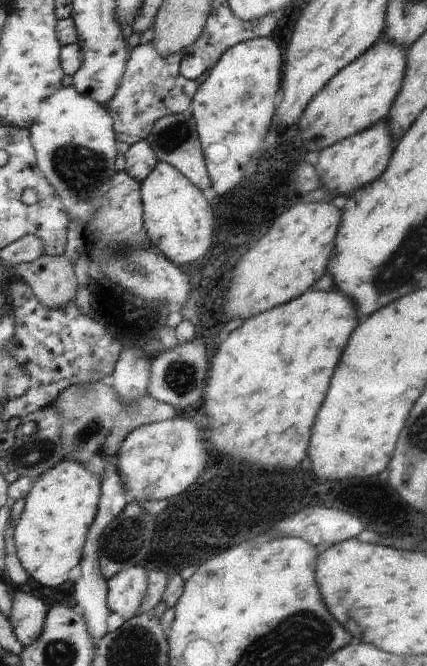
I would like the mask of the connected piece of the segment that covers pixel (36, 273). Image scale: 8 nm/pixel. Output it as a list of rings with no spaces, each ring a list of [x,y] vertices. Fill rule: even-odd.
[[[41,255],[35,262],[19,264],[10,270],[27,282],[46,308],[65,307],[77,298],[78,278],[74,264],[63,256]]]

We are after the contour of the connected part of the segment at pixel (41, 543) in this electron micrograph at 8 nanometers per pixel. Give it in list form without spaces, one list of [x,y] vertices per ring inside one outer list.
[[[64,459],[36,478],[15,526],[14,544],[20,562],[39,584],[57,588],[74,581],[101,497],[102,478],[91,474],[82,462]]]

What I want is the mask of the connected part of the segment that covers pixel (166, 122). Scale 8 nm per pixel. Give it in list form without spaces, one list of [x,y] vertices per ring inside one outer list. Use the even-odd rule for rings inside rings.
[[[191,112],[161,118],[146,141],[151,143],[155,154],[158,154],[161,161],[177,167],[177,170],[182,171],[188,179],[191,179],[191,182],[195,183],[195,186],[205,191],[212,189],[214,182],[211,182],[211,175],[207,170],[207,161],[198,133],[198,124]]]

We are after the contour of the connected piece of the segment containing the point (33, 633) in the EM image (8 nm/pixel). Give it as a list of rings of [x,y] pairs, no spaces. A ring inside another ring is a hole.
[[[15,589],[10,610],[11,624],[19,642],[24,647],[35,644],[42,637],[49,606],[41,598]]]

